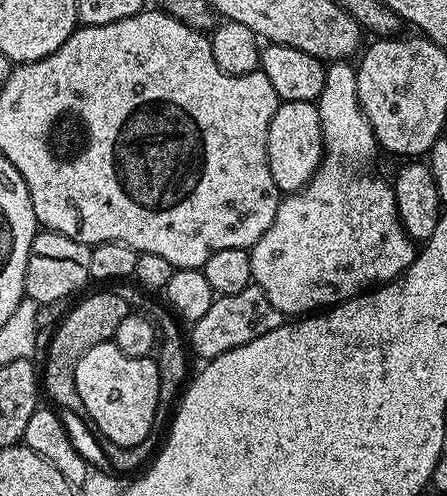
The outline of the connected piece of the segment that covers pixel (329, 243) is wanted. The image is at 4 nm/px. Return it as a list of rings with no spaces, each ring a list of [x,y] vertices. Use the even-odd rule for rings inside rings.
[[[331,61],[326,64],[325,85],[317,106],[323,134],[323,160],[315,175],[299,191],[284,194],[279,200],[277,217],[265,229],[263,236],[249,249],[251,278],[284,317],[303,317],[330,309],[355,295],[364,294],[382,284],[398,279],[417,254],[416,240],[407,236],[401,225],[390,182],[370,175],[371,158],[377,152],[375,134],[357,101],[356,64],[351,61]]]

